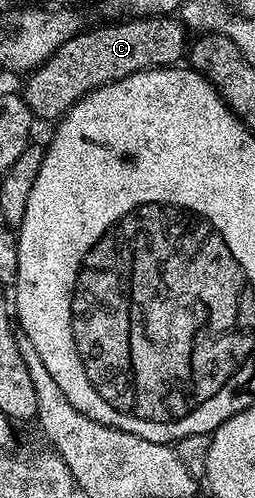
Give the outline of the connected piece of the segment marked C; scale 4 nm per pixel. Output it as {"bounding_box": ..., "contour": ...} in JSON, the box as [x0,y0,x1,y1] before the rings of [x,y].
{"bounding_box":[23,17,191,120],"contour":[[[129,17],[124,21],[109,21],[98,31],[83,29],[28,76],[29,84],[23,88],[27,105],[38,120],[60,120],[84,95],[97,87],[152,67],[180,64],[191,43],[190,36],[185,34],[187,28],[177,17]]]}

